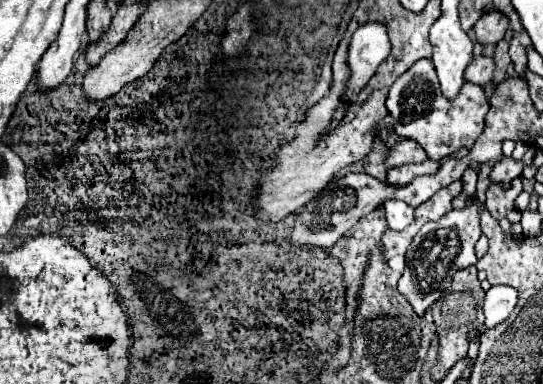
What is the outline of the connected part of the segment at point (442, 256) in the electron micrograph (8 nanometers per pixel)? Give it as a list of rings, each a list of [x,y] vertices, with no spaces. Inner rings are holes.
[[[469,204],[461,210],[451,210],[441,220],[427,222],[411,240],[405,252],[405,272],[399,278],[399,292],[409,300],[417,316],[423,316],[451,286],[453,276],[477,264],[475,242],[481,236],[479,226],[479,208],[483,204]]]

